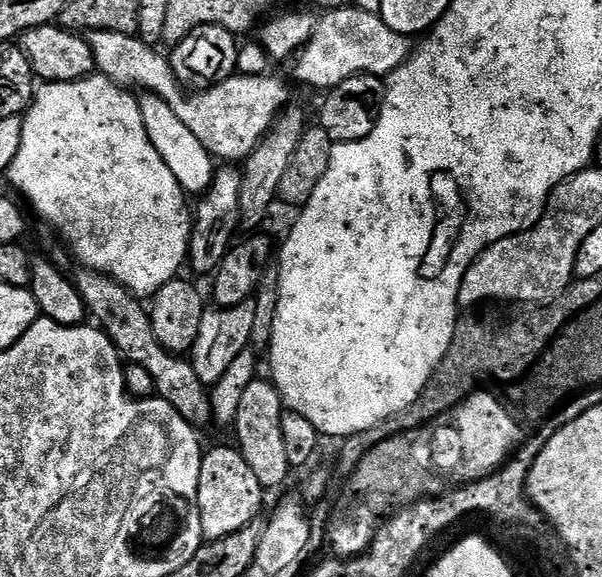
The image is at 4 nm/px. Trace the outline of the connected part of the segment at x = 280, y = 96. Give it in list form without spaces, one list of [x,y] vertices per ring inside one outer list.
[[[97,30],[90,35],[89,45],[95,57],[95,69],[102,77],[124,88],[156,94],[165,100],[165,104],[177,112],[181,124],[185,124],[185,128],[189,128],[189,132],[193,132],[193,136],[205,144],[211,157],[216,160],[224,158],[222,161],[227,164],[239,164],[247,159],[267,135],[280,110],[289,102],[286,88],[272,76],[261,74],[238,73],[205,90],[185,92],[170,61],[164,55],[162,58],[156,47],[147,46],[134,34]]]

